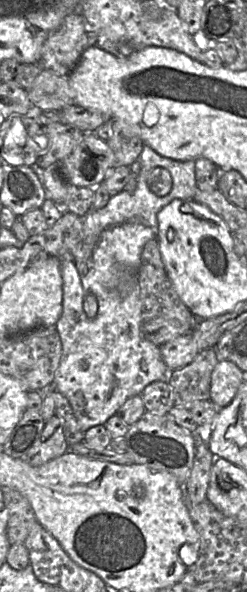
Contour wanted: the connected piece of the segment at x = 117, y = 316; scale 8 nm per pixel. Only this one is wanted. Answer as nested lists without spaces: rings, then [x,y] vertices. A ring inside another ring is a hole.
[[[144,144],[138,159],[141,171],[137,176],[137,185],[133,192],[123,190],[111,195],[102,209],[90,210],[85,217],[84,239],[72,250],[72,260],[61,260],[62,277],[62,313],[56,328],[62,343],[59,367],[53,381],[53,388],[65,396],[74,413],[80,430],[85,433],[89,428],[103,425],[124,402],[154,381],[168,383],[171,371],[164,363],[159,346],[144,338],[141,333],[142,308],[137,283],[137,271],[141,264],[144,245],[157,238],[159,211],[175,199],[193,200],[198,187],[195,180],[195,161],[177,161],[163,157]],[[155,167],[165,168],[171,175],[172,187],[168,194],[157,197],[148,188],[148,173]],[[83,274],[92,294],[98,301],[98,310],[94,318],[89,318],[83,310],[85,292],[81,283]]]

